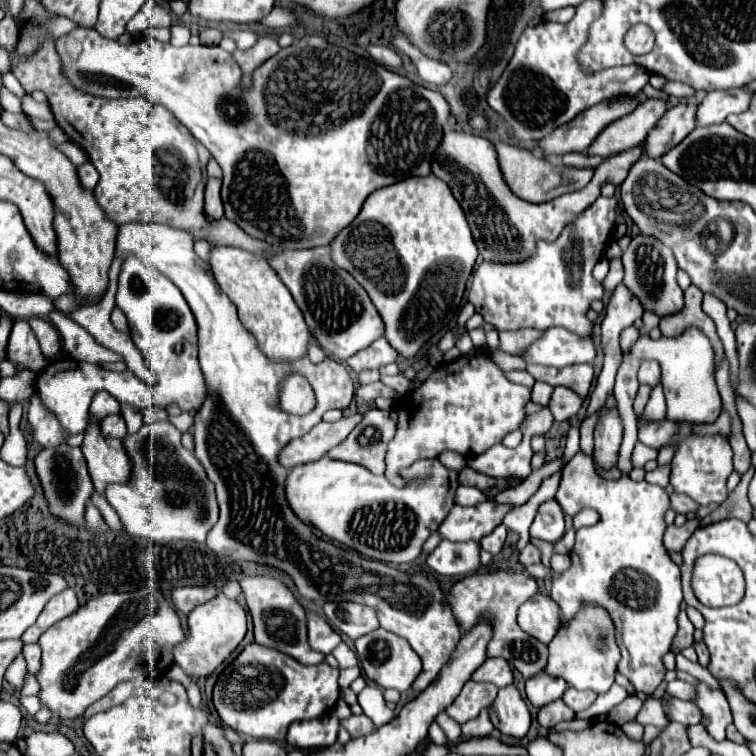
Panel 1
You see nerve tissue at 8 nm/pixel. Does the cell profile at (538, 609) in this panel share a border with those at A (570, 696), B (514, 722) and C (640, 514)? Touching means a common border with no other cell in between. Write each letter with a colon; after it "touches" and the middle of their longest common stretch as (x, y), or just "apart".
A: apart
B: apart
C: touches (557, 604)

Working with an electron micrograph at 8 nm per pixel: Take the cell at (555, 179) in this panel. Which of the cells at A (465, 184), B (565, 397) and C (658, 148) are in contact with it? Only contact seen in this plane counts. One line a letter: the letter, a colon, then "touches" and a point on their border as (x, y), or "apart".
A: touches (524, 198)
B: apart
C: apart

